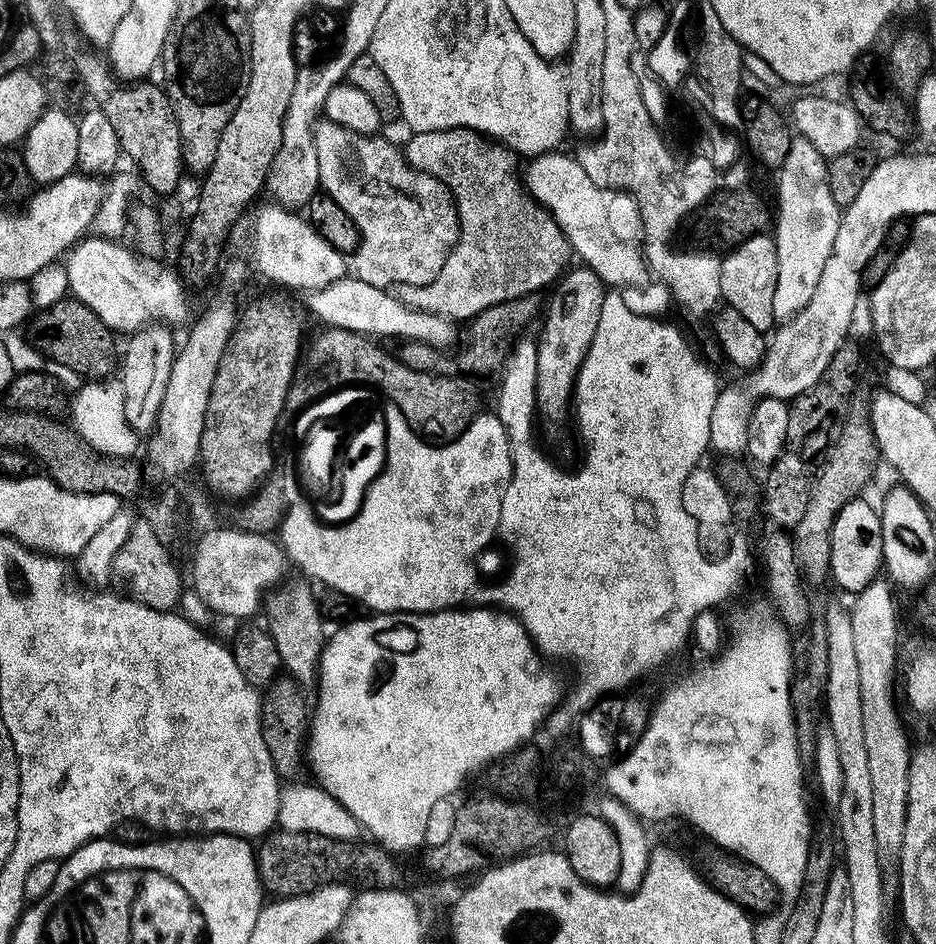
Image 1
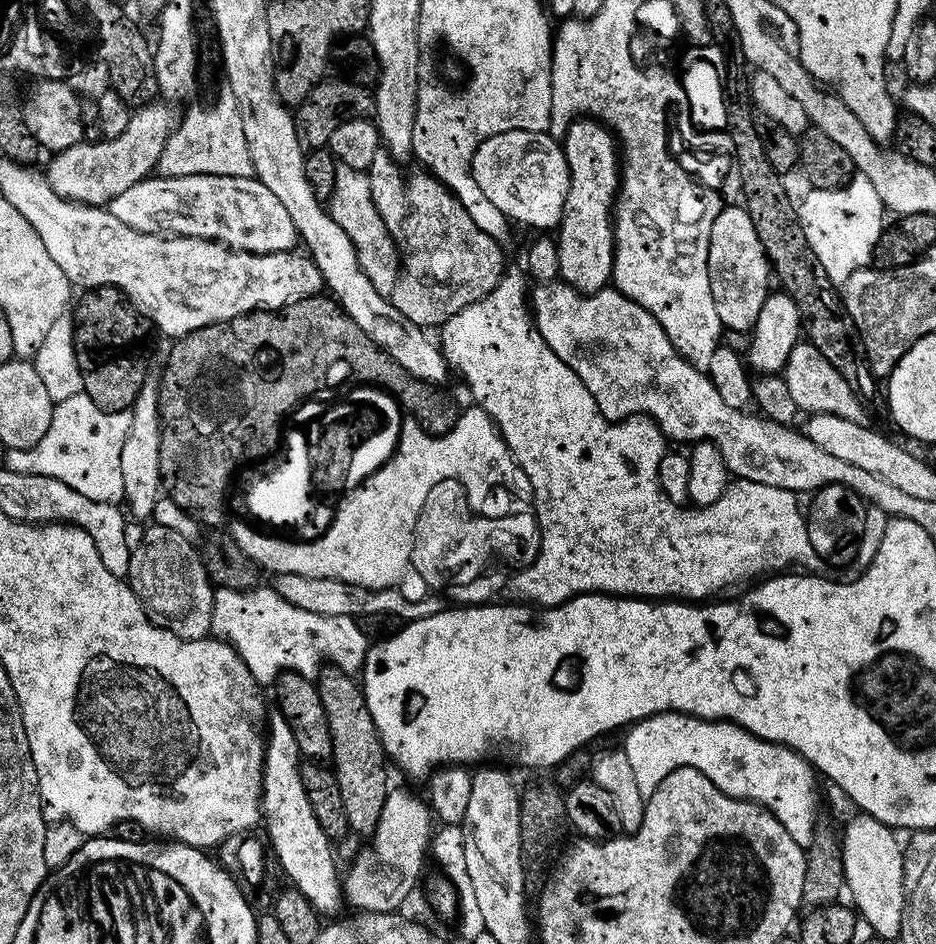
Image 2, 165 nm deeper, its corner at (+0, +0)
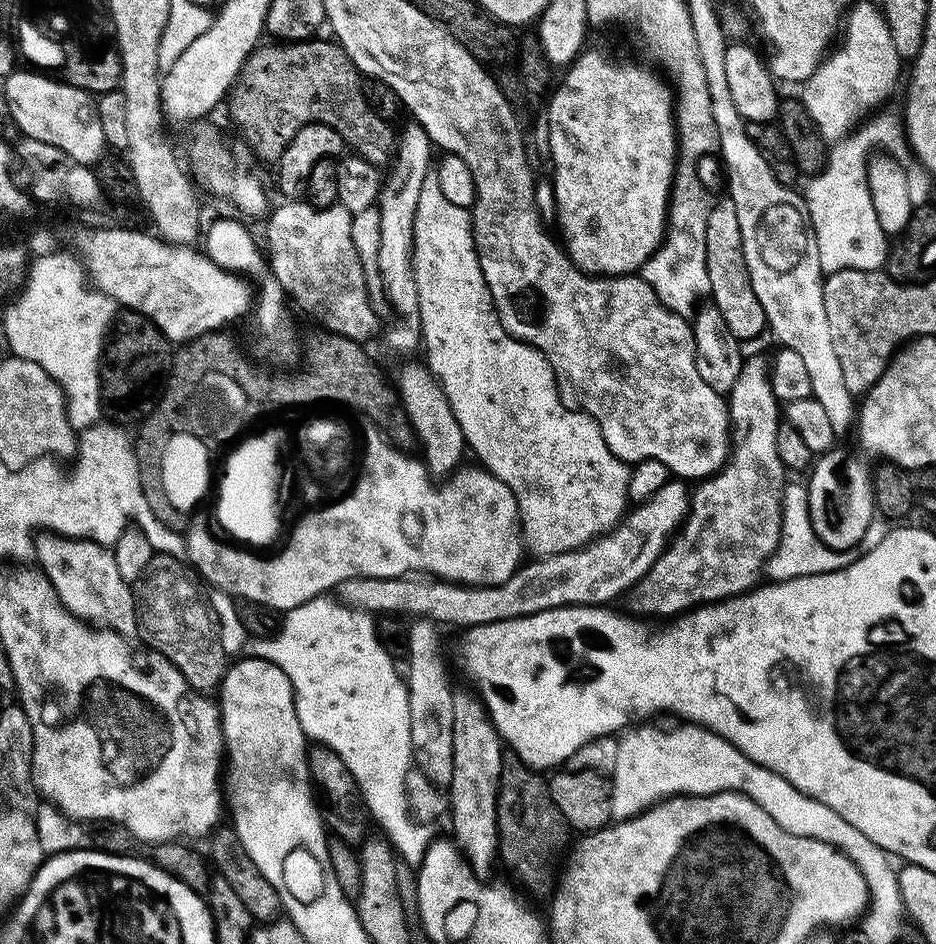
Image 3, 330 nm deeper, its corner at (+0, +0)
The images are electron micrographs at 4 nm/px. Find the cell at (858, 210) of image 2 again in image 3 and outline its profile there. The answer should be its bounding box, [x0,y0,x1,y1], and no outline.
[802,112,905,274]

